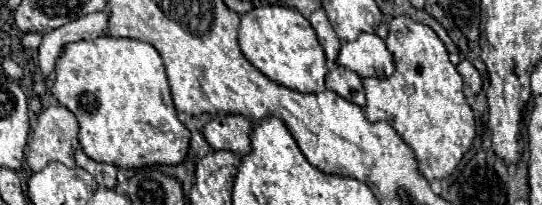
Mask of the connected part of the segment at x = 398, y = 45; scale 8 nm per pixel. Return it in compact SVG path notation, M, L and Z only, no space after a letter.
M396 16L390 22L386 46L394 54L396 72L384 80L364 78L366 120L388 122L412 148L420 174L428 182L444 180L454 172L476 136L476 122L462 92L462 78L448 60L448 52L436 32L408 16Z

